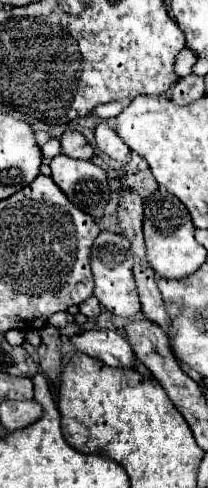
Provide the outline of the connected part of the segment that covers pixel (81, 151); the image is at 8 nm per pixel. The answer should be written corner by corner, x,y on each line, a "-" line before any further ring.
64,132
60,138
62,142
62,152
70,158
80,158
80,160
92,160
94,158
94,148
88,144
84,134
80,132

